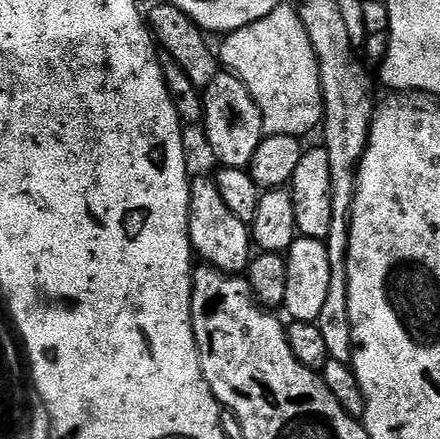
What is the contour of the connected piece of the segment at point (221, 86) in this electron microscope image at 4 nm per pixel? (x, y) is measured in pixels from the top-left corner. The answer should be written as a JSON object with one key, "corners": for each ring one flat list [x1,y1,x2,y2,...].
{"corners":[[220,72,202,91,203,120,201,129,207,133,207,146,211,154,228,170,246,171,250,167,257,148,265,137,263,117,240,78,230,72]]}

